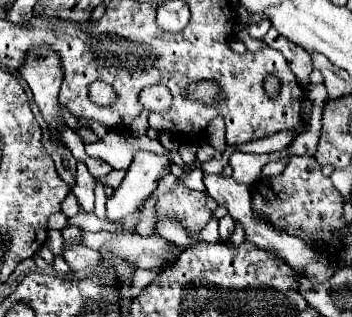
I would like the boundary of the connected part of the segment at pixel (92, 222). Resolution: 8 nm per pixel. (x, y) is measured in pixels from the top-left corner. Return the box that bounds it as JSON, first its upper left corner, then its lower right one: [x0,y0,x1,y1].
[68,213,121,233]

